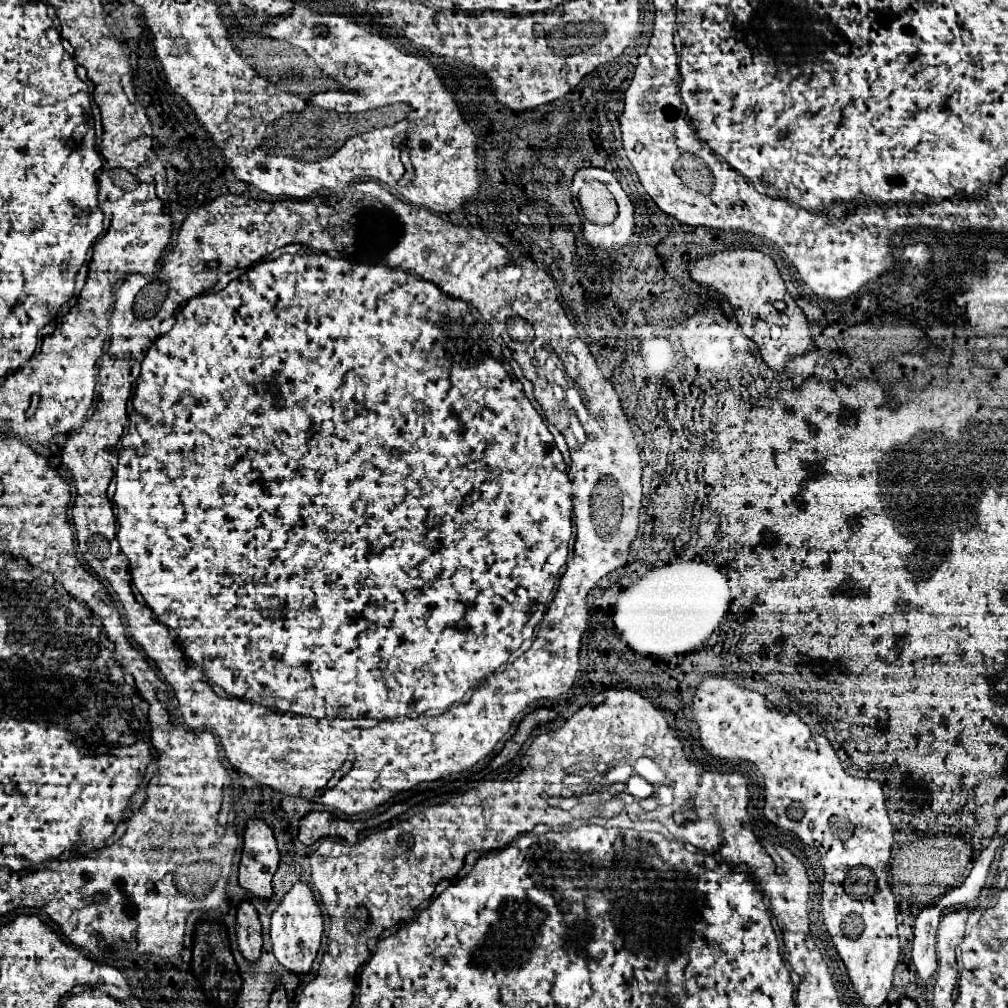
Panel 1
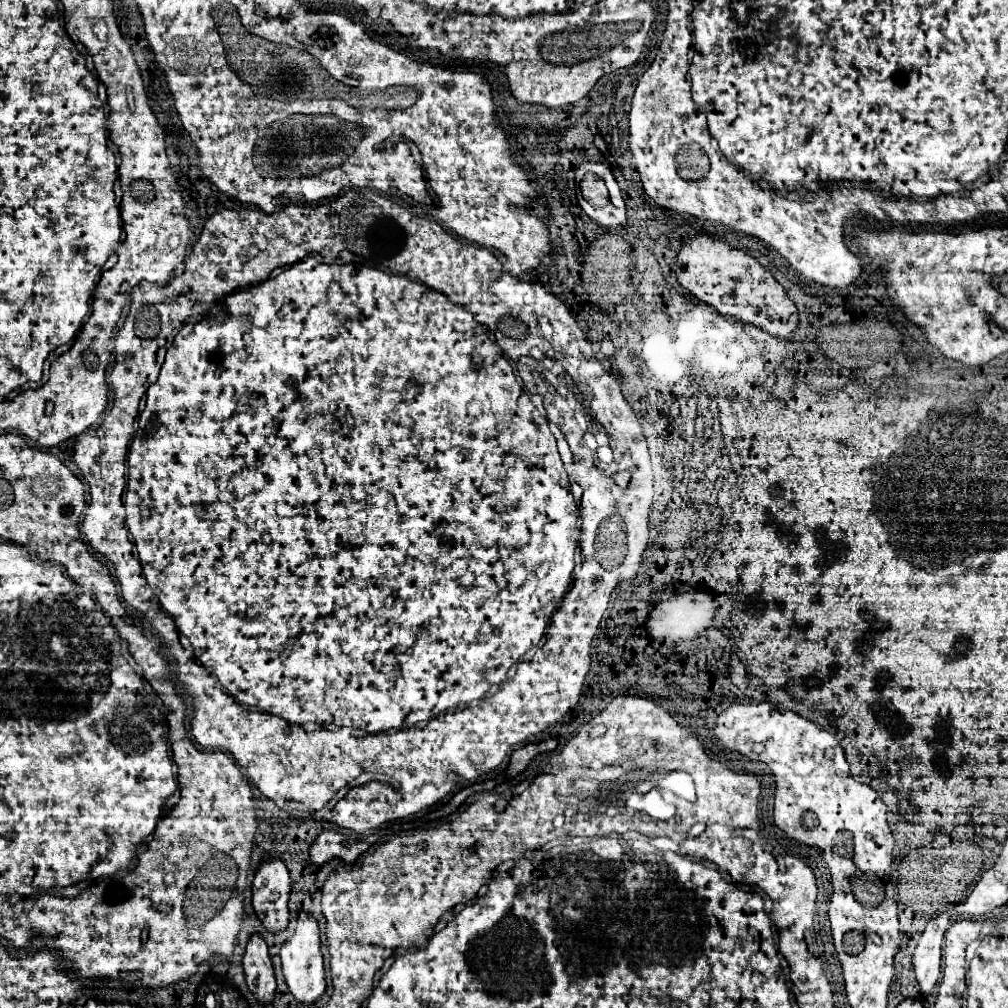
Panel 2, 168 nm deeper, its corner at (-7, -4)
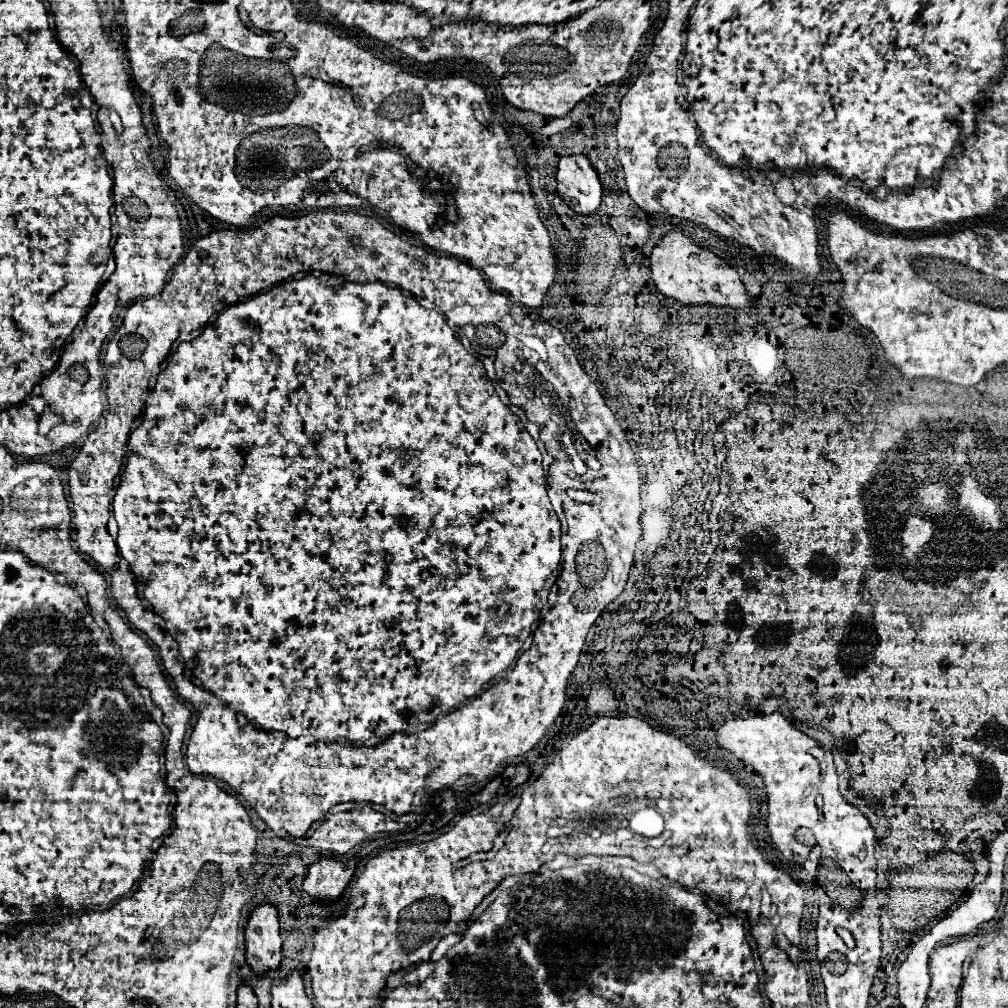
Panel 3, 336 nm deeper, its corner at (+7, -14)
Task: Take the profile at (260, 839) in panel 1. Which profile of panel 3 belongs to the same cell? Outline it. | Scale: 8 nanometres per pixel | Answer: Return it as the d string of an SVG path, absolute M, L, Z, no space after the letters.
M272 905L256 907L246 925L246 963L256 975L266 975L280 967L282 939L278 913Z

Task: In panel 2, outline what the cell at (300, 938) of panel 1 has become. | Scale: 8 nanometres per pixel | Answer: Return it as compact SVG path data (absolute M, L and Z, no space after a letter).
M300 911L296 931L286 943L282 943L280 957L282 957L282 973L286 977L290 993L300 1003L316 1001L324 993L326 981L324 981L324 959L322 959L322 951L320 951L320 927L318 927L318 921L314 919L314 915Z

